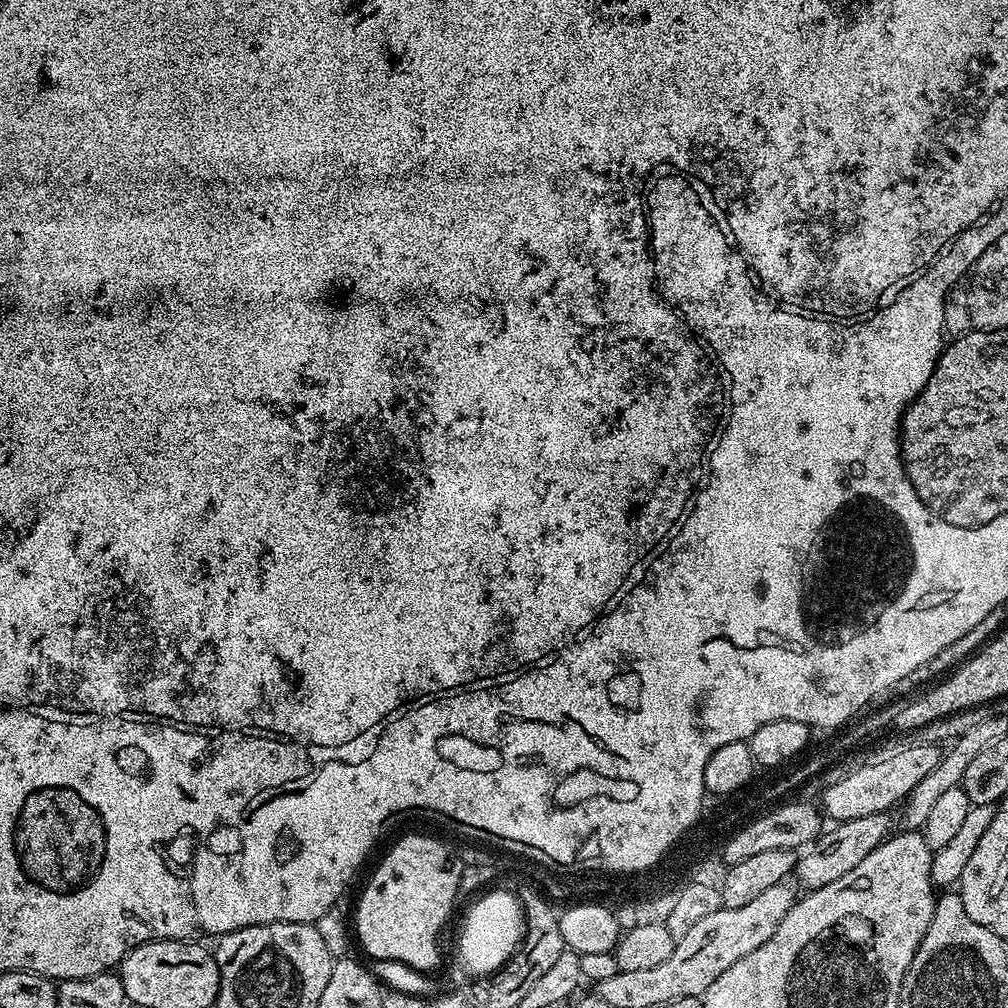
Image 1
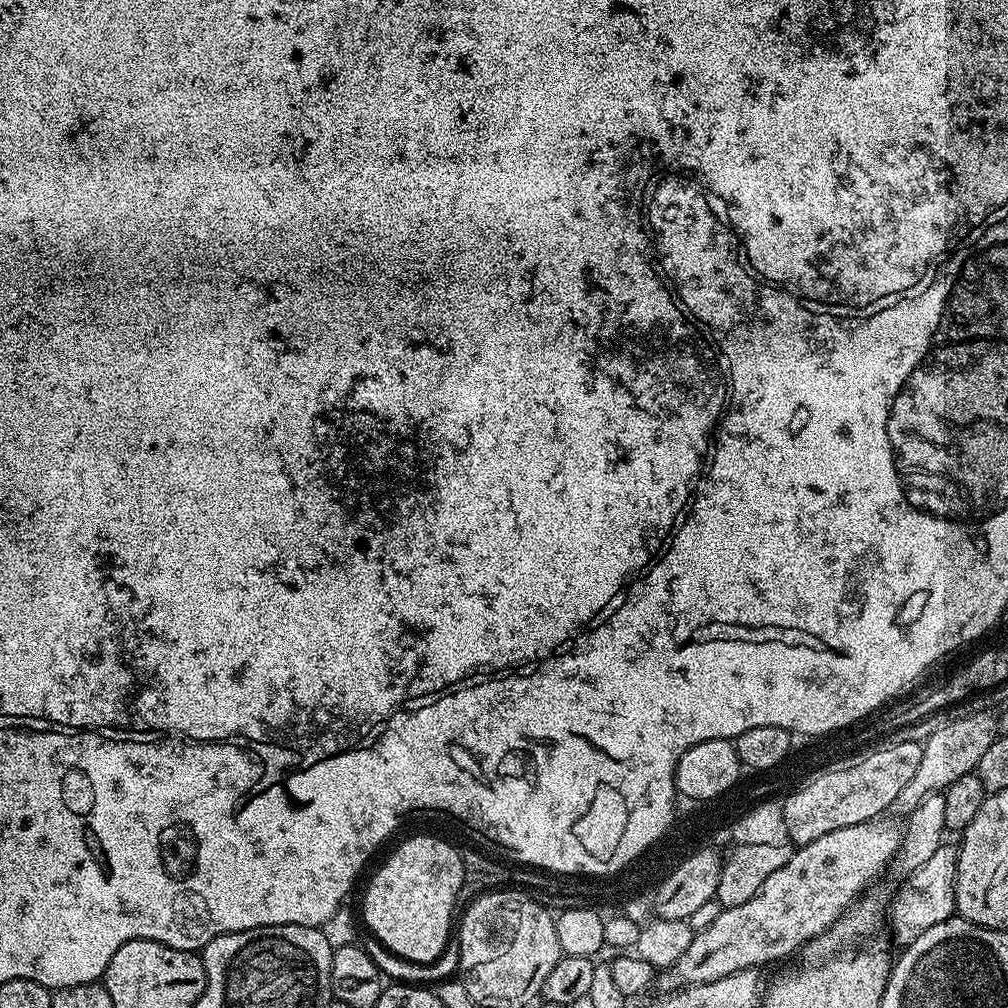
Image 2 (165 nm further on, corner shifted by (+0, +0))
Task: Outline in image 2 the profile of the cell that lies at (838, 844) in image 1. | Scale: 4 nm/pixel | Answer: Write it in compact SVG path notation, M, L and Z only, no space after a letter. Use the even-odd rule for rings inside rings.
M976 710L972 714L973 716L960 714L949 719L950 727L944 728L944 731L938 732L936 736L932 737L927 752L924 753L922 762L918 766L917 772L914 773L914 778L902 789L902 794L898 794L898 798L894 798L891 807L893 813L897 812L900 818L906 818L914 810L918 810L922 798L935 792L943 792L945 788L958 782L958 778L971 776L975 773L978 761L982 759L982 754L986 754L990 742L996 740L998 720L988 710Z

